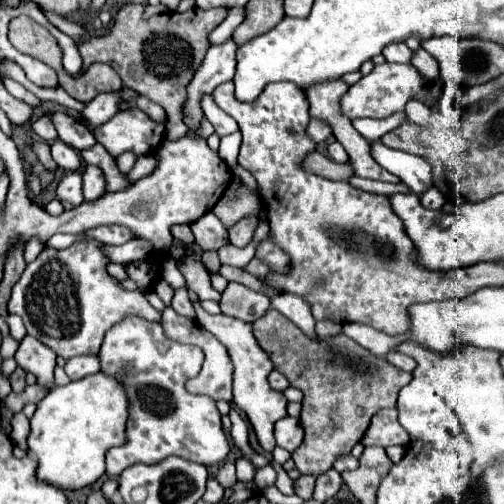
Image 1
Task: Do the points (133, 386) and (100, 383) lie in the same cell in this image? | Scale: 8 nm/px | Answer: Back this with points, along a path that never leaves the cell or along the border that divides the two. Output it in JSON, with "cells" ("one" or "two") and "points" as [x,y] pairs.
{"cells":"two","points":[[101,371],[115,378],[123,385],[124,392],[128,397],[127,411],[129,416],[125,425],[125,440]]}

